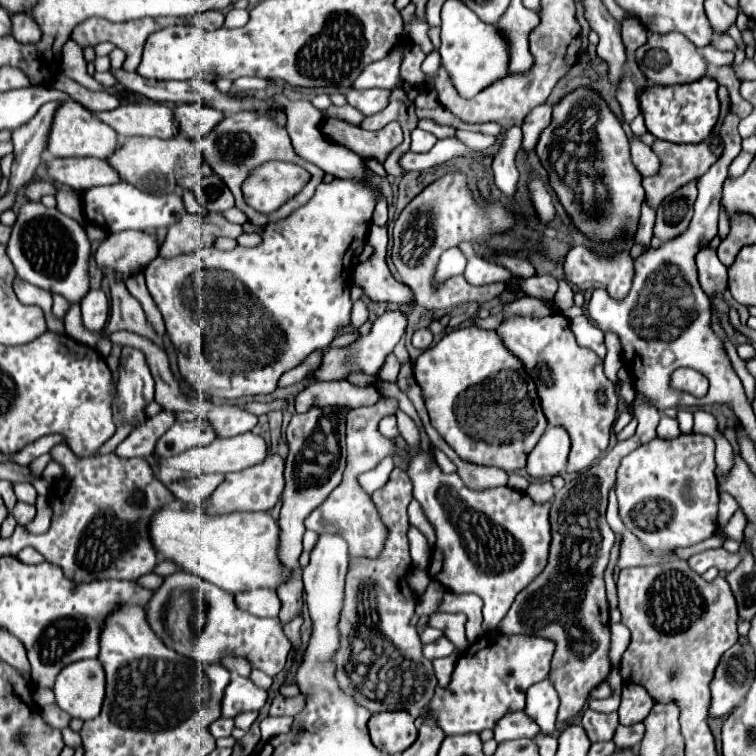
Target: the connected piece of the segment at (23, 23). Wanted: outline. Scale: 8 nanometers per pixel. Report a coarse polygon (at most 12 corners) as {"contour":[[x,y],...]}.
{"contour":[[10,13],[12,35],[22,43],[40,41],[40,29],[26,13]]}

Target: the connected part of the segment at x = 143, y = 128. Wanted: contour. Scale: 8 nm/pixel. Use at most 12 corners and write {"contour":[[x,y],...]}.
{"contour":[[149,99],[94,113],[120,137],[176,135],[174,111]]}

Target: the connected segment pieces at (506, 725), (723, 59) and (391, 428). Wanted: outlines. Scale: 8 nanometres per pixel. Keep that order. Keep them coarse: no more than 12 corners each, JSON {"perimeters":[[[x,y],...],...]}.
{"perimeters":[[[522,711],[504,715],[494,739],[508,741],[536,735],[536,723]],[[712,45],[702,47],[708,63],[732,65],[732,53]],[[386,415],[379,422],[379,431],[388,437],[396,439],[396,417]]]}

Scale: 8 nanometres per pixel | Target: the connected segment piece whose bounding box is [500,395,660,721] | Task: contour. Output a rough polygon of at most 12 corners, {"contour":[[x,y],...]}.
{"contour":[[638,429],[556,491],[546,569],[512,603],[504,635],[556,651],[548,679],[574,717],[608,677],[604,519]]}

